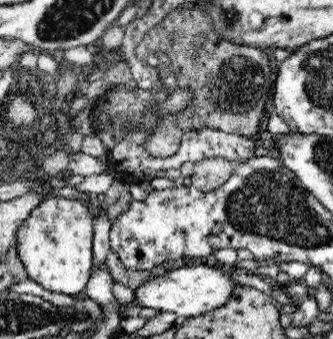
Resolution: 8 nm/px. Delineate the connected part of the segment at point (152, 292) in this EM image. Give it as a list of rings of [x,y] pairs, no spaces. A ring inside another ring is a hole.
[[[214,262],[186,263],[156,273],[154,279],[147,279],[134,291],[133,303],[140,308],[153,307],[161,312],[172,312],[182,317],[194,318],[225,306],[236,293],[238,285],[230,275],[218,269]]]

